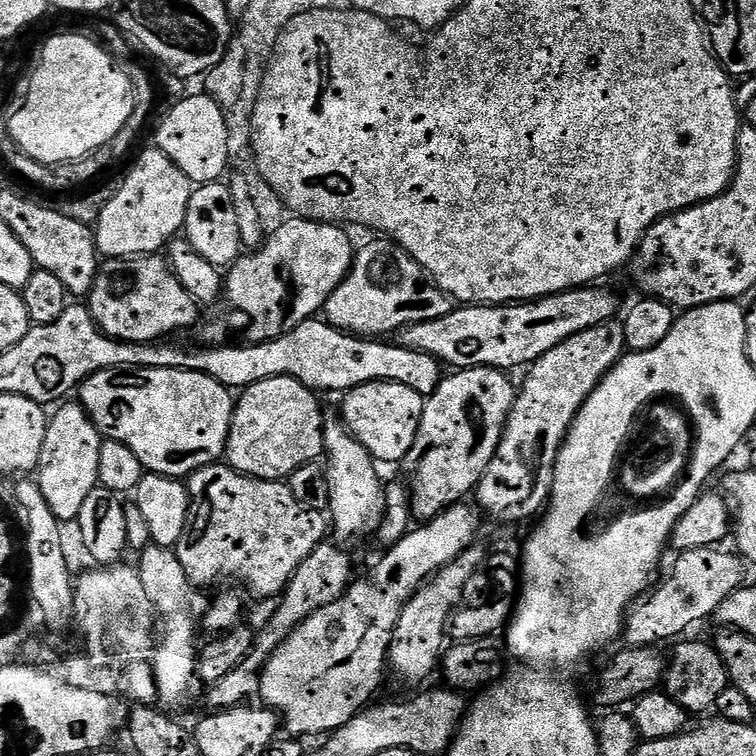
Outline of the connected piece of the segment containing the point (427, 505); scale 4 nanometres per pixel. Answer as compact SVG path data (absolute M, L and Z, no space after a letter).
M462 368L445 375L439 388L427 397L422 410L422 422L414 438L414 446L402 462L402 468L409 472L407 487L410 489L410 507L417 521L433 520L440 512L446 511L453 504L459 504L464 496L473 491L477 482L486 474L490 458L498 450L498 442L504 433L510 410L516 401L517 385L507 380L499 368Z

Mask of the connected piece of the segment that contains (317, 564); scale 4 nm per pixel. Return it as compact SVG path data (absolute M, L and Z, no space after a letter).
M325 542L318 545L310 554L310 558L306 558L306 562L302 562L302 566L294 570L294 578L290 578L288 587L279 597L280 605L273 610L268 625L261 632L255 633L252 649L244 661L234 666L234 670L230 670L226 678L222 678L216 684L207 685L209 709L239 708L245 702L251 701L248 699L259 693L260 674L264 670L264 663L272 657L274 650L278 650L278 646L286 642L286 638L295 630L297 624L310 618L310 614L314 614L322 606L337 600L348 589L349 584L353 583L352 560L339 548L339 543L333 543Z

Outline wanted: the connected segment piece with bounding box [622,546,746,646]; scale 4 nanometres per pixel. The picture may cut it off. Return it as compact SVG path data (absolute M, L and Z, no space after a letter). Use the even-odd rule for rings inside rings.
M713 546L710 548L699 548L698 550L686 550L685 552L679 553L679 555L675 557L677 560L673 562L672 569L670 569L668 572L668 577L666 577L665 580L662 581L660 585L658 585L659 583L657 583L655 587L653 587L651 591L647 593L646 598L641 599L639 603L637 603L635 607L633 607L631 611L629 611L626 617L624 631L622 633L623 639L625 641L628 639L627 643L632 646L660 646L660 643L662 643L663 640L673 639L672 641L675 641L677 638L680 638L680 637L675 638L675 636L682 635L683 632L686 631L687 628L691 626L691 624L696 624L699 622L699 620L706 619L707 616L708 619L715 617L716 608L718 606L722 606L722 602L726 602L726 598L730 598L730 594L734 594L737 588L741 587L741 585L745 583L744 580L744 568L746 569L745 561L741 559L741 557L737 555L735 551L732 551L733 552L732 553L723 552L724 550L725 549L723 547Z

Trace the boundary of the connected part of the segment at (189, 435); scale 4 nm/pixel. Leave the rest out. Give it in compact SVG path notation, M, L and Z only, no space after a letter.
M107 368L89 376L79 385L79 392L79 403L91 416L101 437L130 446L138 454L145 473L187 478L198 469L217 463L224 455L232 425L234 396L206 374L181 368Z

